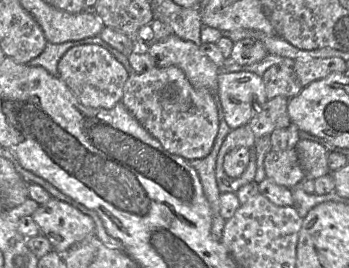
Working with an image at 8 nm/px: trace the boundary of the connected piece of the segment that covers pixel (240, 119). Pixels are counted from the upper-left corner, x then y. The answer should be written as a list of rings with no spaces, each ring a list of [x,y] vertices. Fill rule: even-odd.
[[[221,70],[218,75],[218,96],[230,129],[249,124],[268,100],[262,76],[247,71]]]

